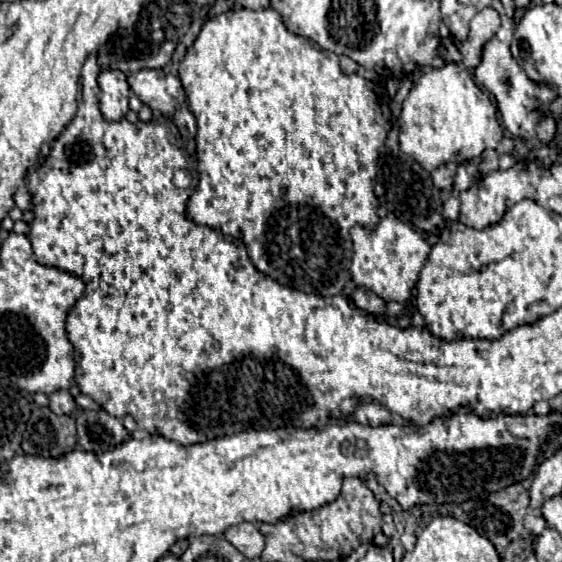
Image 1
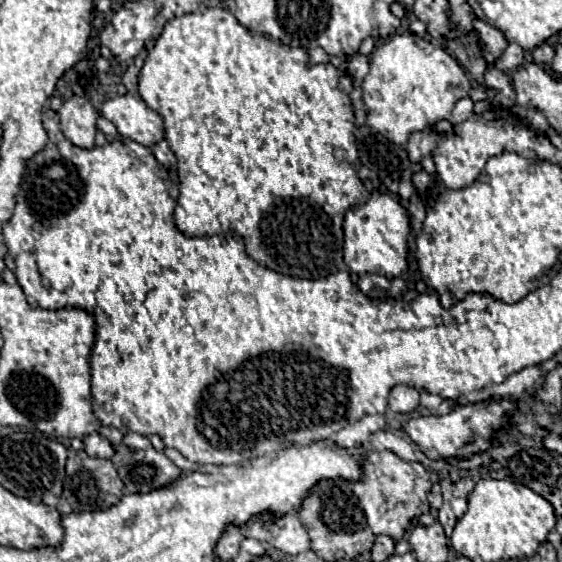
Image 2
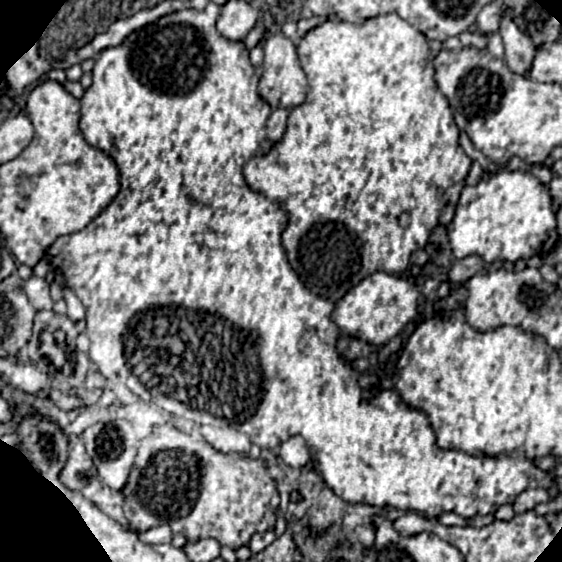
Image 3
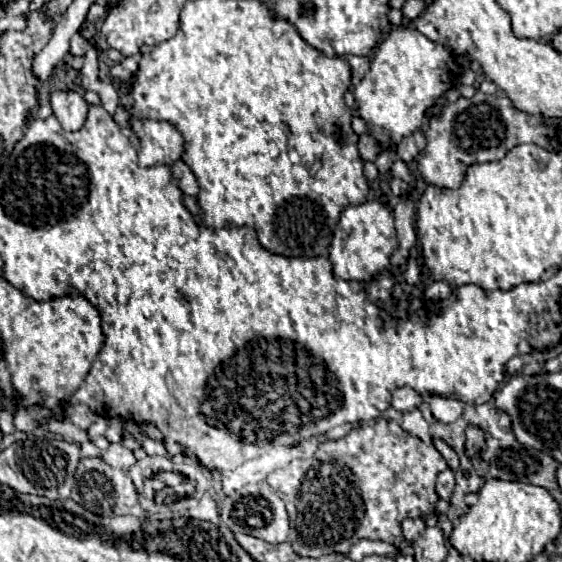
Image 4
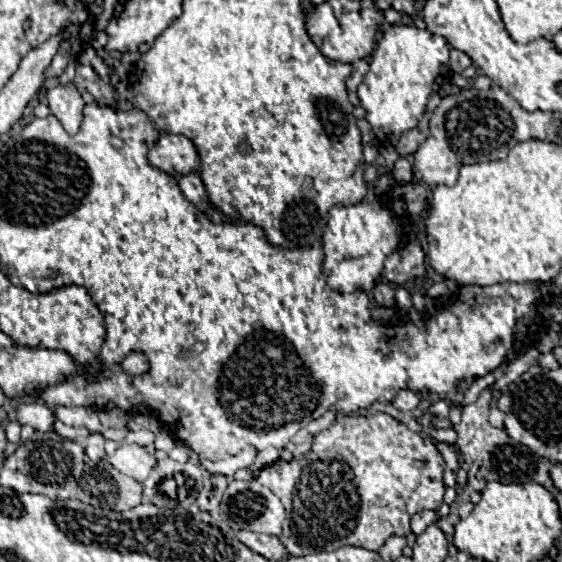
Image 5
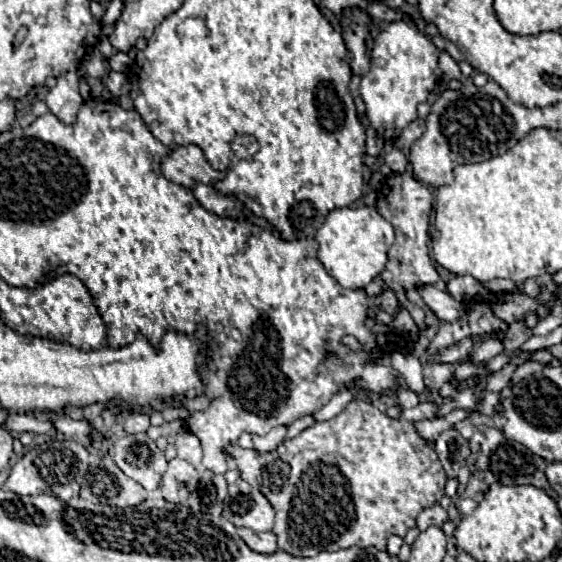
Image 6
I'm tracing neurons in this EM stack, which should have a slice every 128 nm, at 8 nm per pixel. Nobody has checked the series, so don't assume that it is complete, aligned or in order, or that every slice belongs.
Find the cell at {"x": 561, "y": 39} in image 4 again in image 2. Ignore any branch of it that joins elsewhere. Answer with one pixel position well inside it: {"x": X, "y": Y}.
{"x": 546, "y": 53}

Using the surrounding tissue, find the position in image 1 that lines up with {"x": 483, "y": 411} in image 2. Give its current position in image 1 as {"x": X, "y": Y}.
{"x": 454, "y": 448}

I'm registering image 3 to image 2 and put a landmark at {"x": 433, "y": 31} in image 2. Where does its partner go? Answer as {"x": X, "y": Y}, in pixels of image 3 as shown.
{"x": 560, "y": 194}

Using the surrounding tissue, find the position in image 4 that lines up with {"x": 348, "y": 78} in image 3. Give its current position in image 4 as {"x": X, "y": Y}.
{"x": 197, "y": 85}

